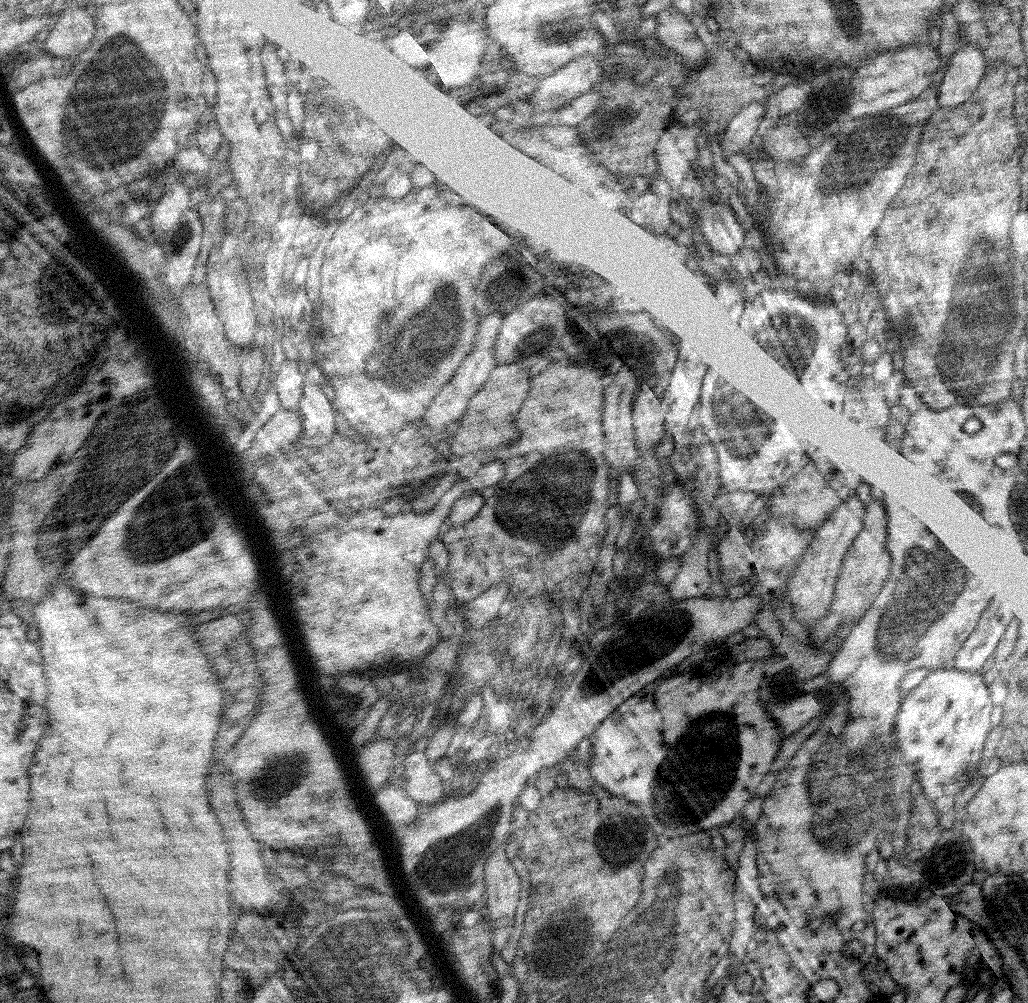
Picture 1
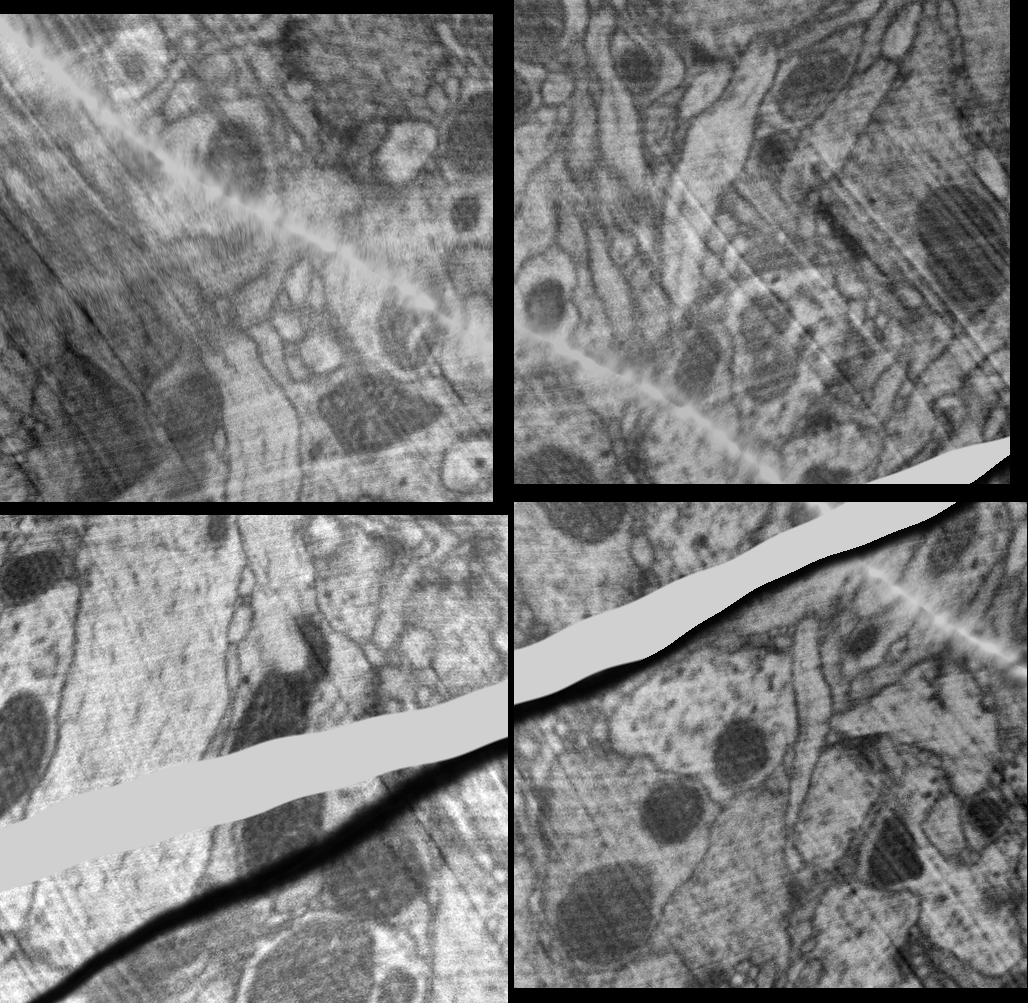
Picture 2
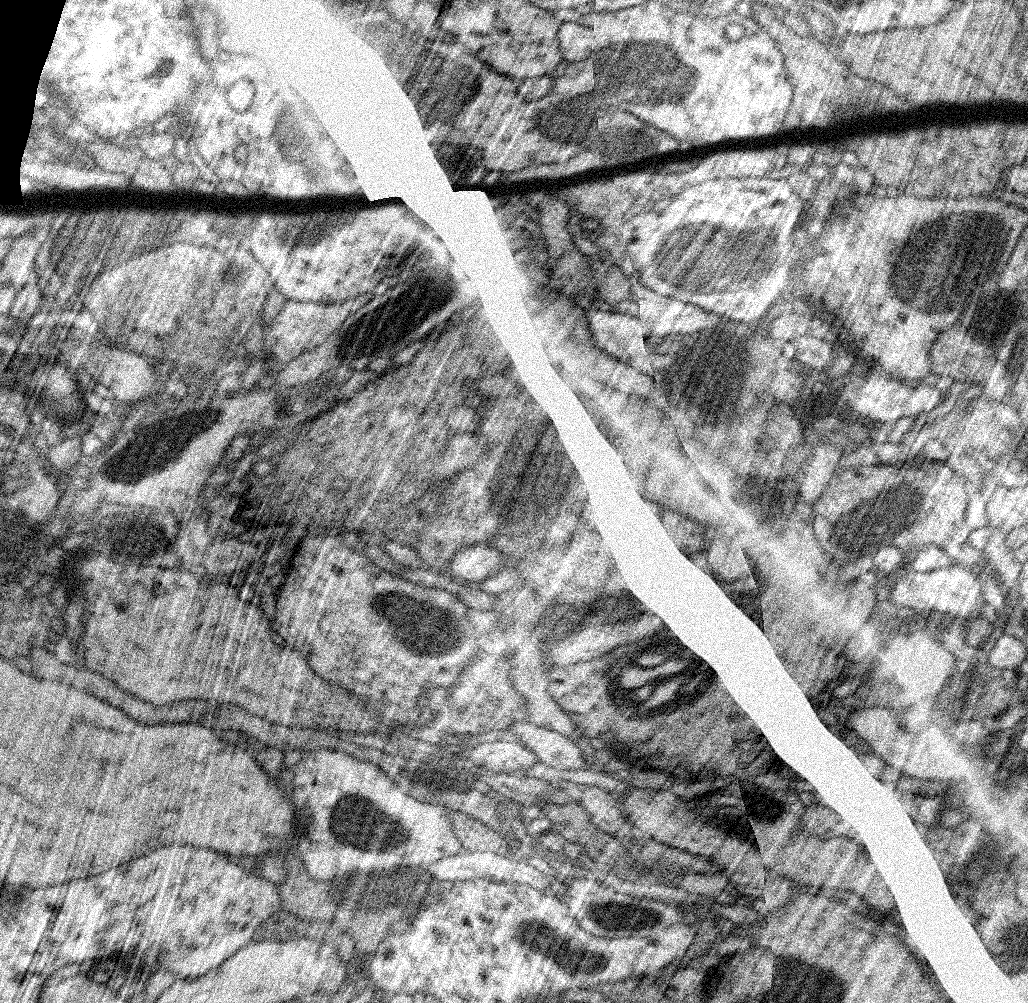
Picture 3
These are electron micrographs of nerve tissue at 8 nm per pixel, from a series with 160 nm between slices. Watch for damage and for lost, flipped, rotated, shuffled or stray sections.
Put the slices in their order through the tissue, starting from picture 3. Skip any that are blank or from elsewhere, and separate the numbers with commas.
3, 1, 2

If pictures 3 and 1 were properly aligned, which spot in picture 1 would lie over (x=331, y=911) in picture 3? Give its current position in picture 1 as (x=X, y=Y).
(x=24, y=557)

